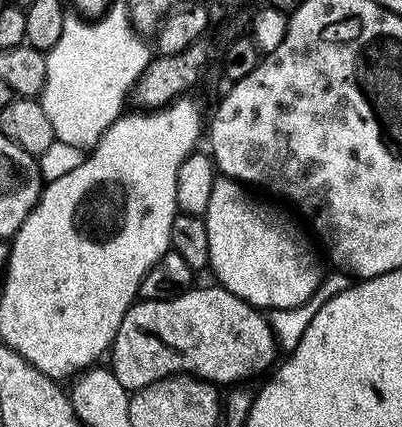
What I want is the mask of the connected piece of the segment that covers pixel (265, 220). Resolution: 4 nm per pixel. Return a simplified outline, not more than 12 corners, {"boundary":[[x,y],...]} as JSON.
{"boundary":[[216,178],[205,222],[218,286],[296,307],[319,259],[282,215]]}

